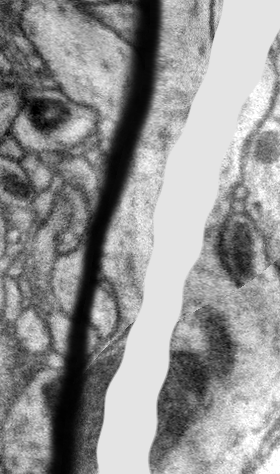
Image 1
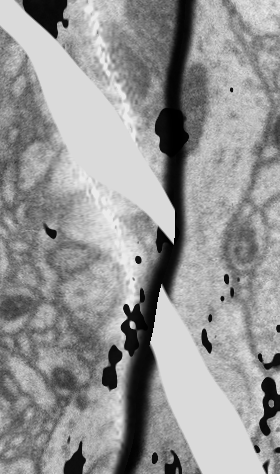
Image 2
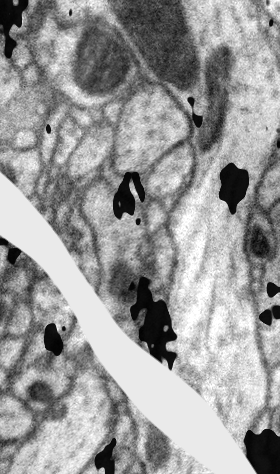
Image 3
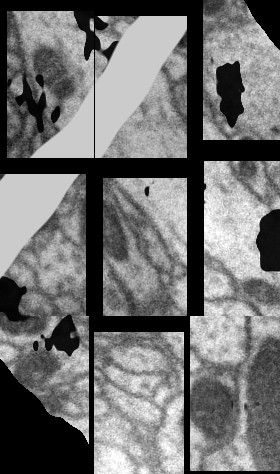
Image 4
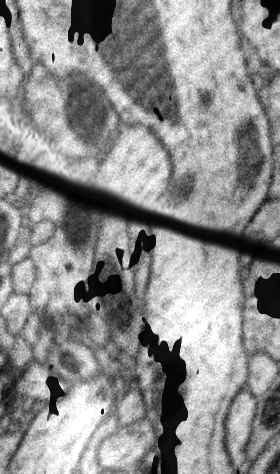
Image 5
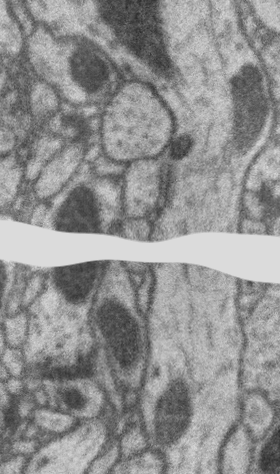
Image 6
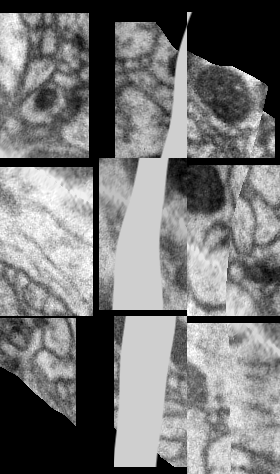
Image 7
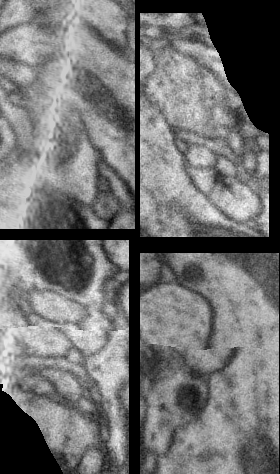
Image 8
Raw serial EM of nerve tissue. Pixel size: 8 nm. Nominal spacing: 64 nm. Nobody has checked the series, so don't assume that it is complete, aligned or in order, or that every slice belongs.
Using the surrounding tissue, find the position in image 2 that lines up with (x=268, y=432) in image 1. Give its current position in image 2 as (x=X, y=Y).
(x=236, y=33)

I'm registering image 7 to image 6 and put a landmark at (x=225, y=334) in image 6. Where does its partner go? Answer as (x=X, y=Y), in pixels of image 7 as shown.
(x=0, y=242)

